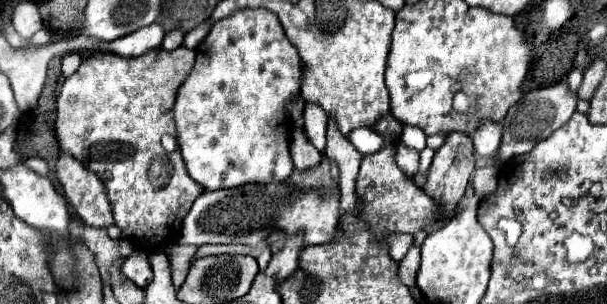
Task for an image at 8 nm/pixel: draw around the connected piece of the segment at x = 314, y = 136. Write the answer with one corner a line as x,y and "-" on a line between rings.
305,105
305,135
315,145
317,151
325,151
325,131
327,131
327,115
319,109
319,105

